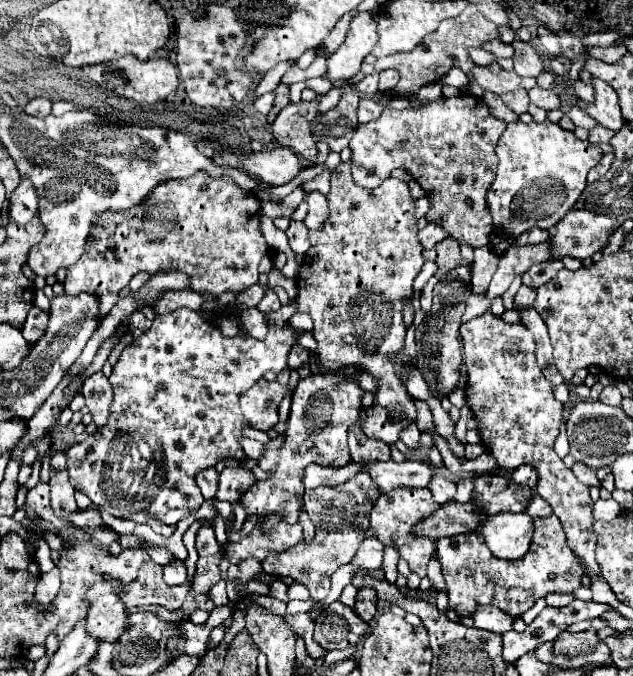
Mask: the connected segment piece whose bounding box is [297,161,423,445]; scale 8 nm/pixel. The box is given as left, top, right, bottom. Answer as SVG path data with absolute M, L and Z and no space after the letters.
M349 161L341 163L337 171L331 175L331 191L327 195L329 201L329 219L325 221L321 231L311 231L309 241L311 249L305 253L303 263L297 271L297 305L299 311L311 315L315 329L313 337L319 345L321 363L327 369L341 369L353 365L377 381L377 393L373 401L373 413L367 411L367 419L363 423L363 433L371 439L379 439L385 443L397 443L399 433L417 421L417 409L413 397L405 387L405 375L397 373L393 363L403 357L403 341L405 341L405 325L403 325L403 307L405 301L413 299L413 281L423 267L423 247L417 239L417 221L415 221L415 199L409 193L409 185L399 179L385 179L377 189L359 187L351 177Z

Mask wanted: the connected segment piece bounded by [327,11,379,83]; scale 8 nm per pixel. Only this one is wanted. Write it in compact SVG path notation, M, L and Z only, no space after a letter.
M365 11L365 13L355 15L351 19L345 41L341 43L337 53L327 59L329 81L331 83L343 81L343 79L349 79L355 73L359 73L363 59L371 53L377 39L379 39L379 35L377 35L375 13Z

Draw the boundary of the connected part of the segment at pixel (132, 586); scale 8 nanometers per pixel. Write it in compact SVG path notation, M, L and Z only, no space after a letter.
M153 561L141 565L139 577L125 587L121 599L127 607L139 605L163 605L167 609L181 609L189 583L171 587L163 583L163 567Z

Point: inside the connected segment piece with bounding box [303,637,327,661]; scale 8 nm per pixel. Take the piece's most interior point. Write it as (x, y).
(315, 651)

